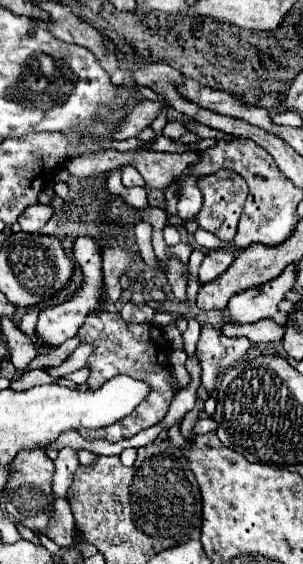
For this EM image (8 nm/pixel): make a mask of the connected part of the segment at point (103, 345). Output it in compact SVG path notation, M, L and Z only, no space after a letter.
M97 310L97 312L91 312L85 320L85 324L79 328L77 332L77 338L81 340L81 344L91 344L93 346L93 352L85 364L85 368L89 368L89 378L87 378L87 384L91 390L99 390L107 380L111 380L113 376L117 374L127 374L135 380L141 380L149 386L149 394L147 398L129 414L125 416L123 420L111 424L111 426L105 426L105 428L99 428L99 430L83 430L79 428L77 432L87 438L87 440L109 440L109 442L119 442L123 438L131 438L135 436L137 432L145 430L145 428L151 428L155 424L159 424L167 410L169 410L169 404L175 396L175 390L171 386L171 370L169 370L169 352L171 352L171 346L169 342L165 340L165 354L159 354L157 350L161 350L161 344L163 344L163 332L153 326L153 324L127 324L119 318L119 314L115 312L103 312L103 310Z

